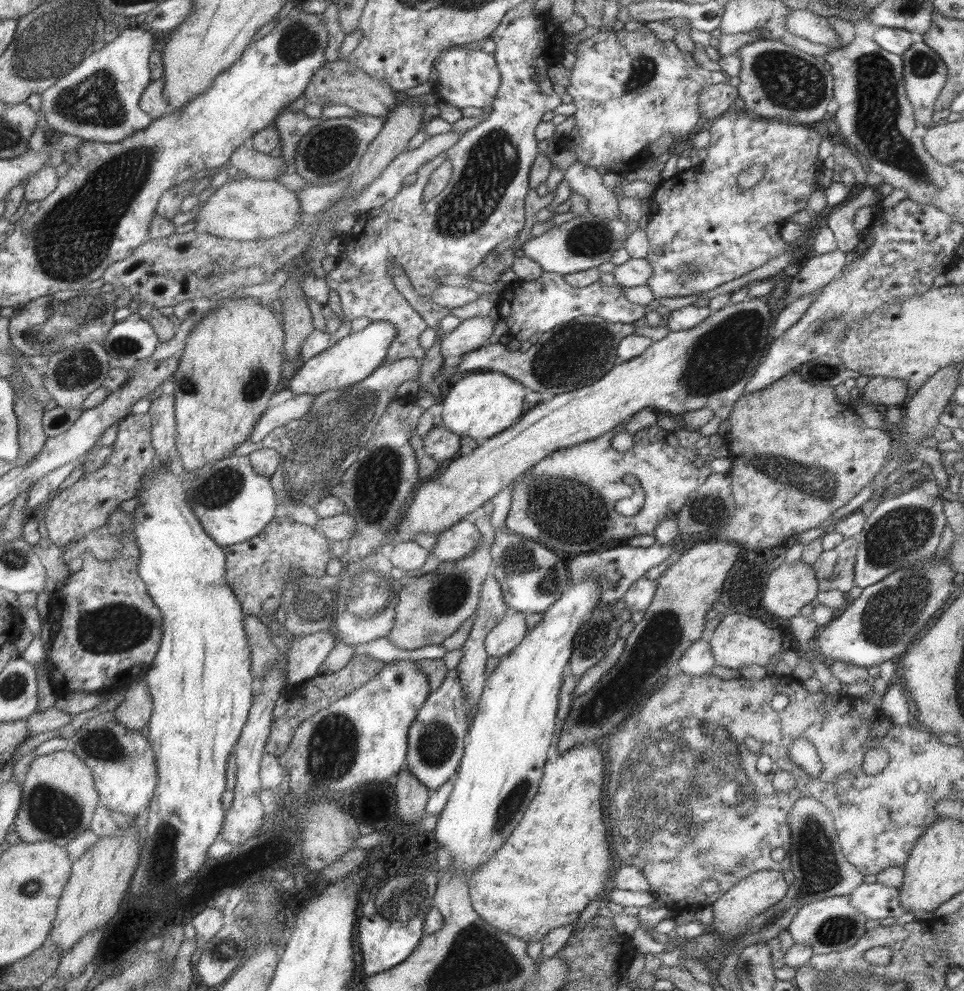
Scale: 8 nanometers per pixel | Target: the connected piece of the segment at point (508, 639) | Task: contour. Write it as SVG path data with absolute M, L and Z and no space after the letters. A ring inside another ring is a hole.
M509 609L505 615L486 635L484 650L488 657L503 659L528 632L523 613Z

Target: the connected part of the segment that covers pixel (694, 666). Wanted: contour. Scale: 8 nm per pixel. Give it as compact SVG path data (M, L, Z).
M718 619L707 621L701 637L681 654L676 663L681 673L688 676L702 676L711 673L711 667L715 667L715 664L708 643L717 624Z

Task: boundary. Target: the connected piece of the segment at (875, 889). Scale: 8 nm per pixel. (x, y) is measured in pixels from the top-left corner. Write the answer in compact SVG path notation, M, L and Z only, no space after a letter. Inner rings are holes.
M877 881L871 883L859 883L847 896L849 903L866 920L881 920L887 916L897 918L905 910L900 908L898 900L899 890L889 886L883 886Z

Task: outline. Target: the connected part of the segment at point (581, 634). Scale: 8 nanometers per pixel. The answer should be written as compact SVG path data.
M601 602L573 636L568 665L571 674L578 679L588 668L600 662L618 640L621 621L611 609L609 604Z

